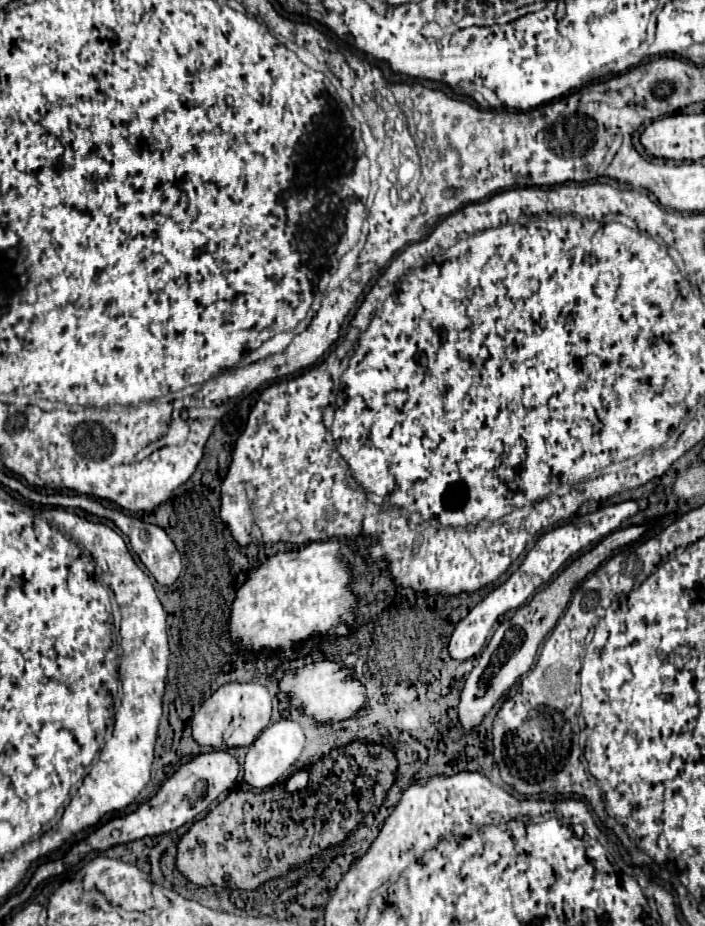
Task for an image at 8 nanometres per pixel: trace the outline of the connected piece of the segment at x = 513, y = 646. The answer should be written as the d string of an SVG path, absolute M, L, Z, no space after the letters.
M630 526L630 528L616 530L614 534L606 536L590 552L582 554L570 566L566 566L554 578L552 584L548 584L544 590L536 592L534 598L530 602L526 602L524 606L520 606L510 620L504 620L498 626L498 630L494 632L494 636L488 642L486 650L482 652L482 656L478 658L478 662L472 668L470 676L466 678L466 684L464 684L464 690L462 690L462 696L460 696L458 714L460 714L460 726L464 730L472 730L474 726L478 726L482 722L484 714L496 704L496 700L504 698L508 694L508 690L518 682L518 678L530 670L540 642L546 638L548 630L552 630L556 626L560 614L564 612L564 608L566 608L566 604L570 600L572 588L580 580L584 580L588 572L594 572L608 556L612 556L612 552L616 548L620 548L624 544L630 544L630 542L636 542L644 532L646 532L646 526Z

